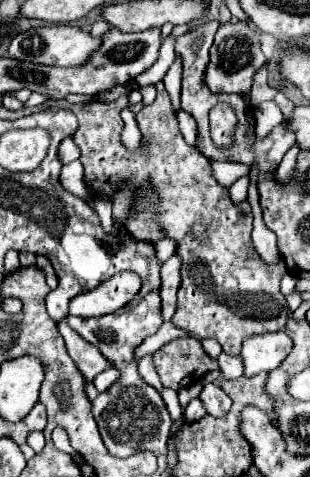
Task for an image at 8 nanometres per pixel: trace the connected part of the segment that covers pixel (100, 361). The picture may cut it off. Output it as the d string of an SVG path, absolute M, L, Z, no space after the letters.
M63 318L58 324L59 332L69 348L69 354L71 358L75 360L75 364L79 366L81 374L85 376L87 382L93 382L93 378L105 370L111 368L111 362L93 346L89 344L87 340L83 340L69 324L67 324L67 318Z

